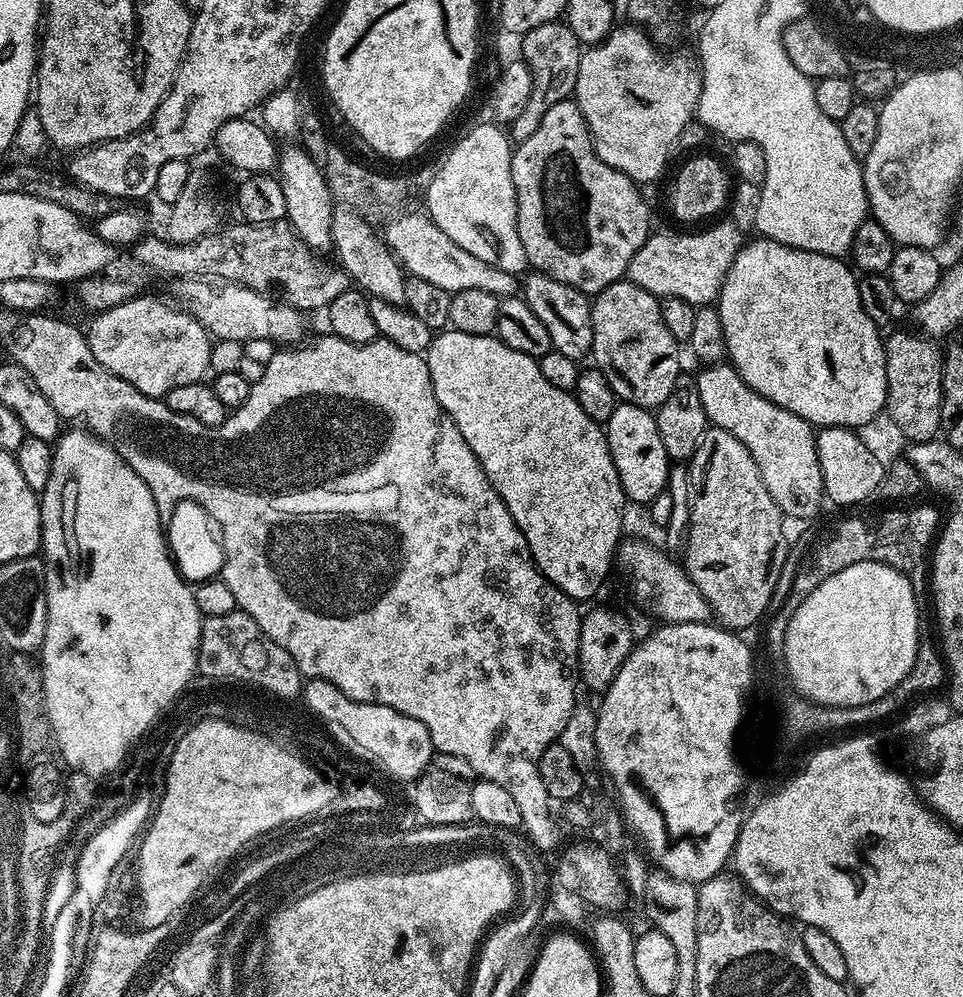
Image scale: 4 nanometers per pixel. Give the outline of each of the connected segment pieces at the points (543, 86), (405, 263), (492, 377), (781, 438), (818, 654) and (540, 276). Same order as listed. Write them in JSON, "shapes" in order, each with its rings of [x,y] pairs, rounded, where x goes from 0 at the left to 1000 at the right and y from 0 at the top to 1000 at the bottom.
{"shapes":[[[[586,22],[555,26],[555,30],[543,33],[538,45],[539,55],[552,75],[552,85],[550,98],[546,98],[546,106],[542,109],[542,114],[539,118],[534,118],[534,122],[530,125],[531,139],[536,142],[550,138],[550,134],[559,130],[571,106],[579,106],[579,102],[591,99],[597,93],[600,62],[604,51],[602,40]]],[[[443,216],[420,217],[416,221],[402,226],[401,244],[411,254],[411,260],[415,262],[421,274],[442,279],[442,283],[451,283],[451,287],[459,287],[459,291],[464,293],[505,291],[520,299],[537,296],[537,274],[517,271],[517,267],[509,267],[509,263],[492,259],[488,251],[480,251],[480,247],[468,241]]],[[[472,331],[458,332],[456,335],[450,336],[442,360],[455,403],[461,408],[462,415],[471,423],[471,427],[476,427],[480,439],[484,439],[484,447],[488,447],[488,451],[492,451],[505,479],[509,479],[513,491],[519,496],[521,504],[530,512],[534,524],[542,532],[542,536],[550,548],[550,556],[553,564],[557,565],[558,572],[576,590],[584,591],[592,601],[599,604],[613,601],[626,588],[631,573],[637,573],[638,557],[641,547],[646,541],[644,533],[648,530],[650,498],[644,486],[642,471],[638,467],[636,457],[631,454],[631,438],[628,430],[624,426],[618,425],[613,419],[613,415],[609,415],[609,411],[604,411],[604,407],[600,407],[594,393],[585,393],[579,391],[579,387],[571,387],[571,383],[567,383],[558,358],[542,355],[542,351],[530,351],[530,347],[522,345],[518,337],[514,335],[497,337],[496,335],[480,335]]],[[[749,363],[728,368],[726,371],[728,373],[722,374],[725,399],[729,399],[729,411],[733,411],[736,426],[762,435],[762,439],[766,439],[766,443],[771,443],[771,447],[775,447],[775,451],[779,451],[779,459],[783,459],[783,463],[791,475],[791,483],[795,483],[795,491],[800,491],[800,499],[804,499],[804,504],[815,519],[845,517],[850,512],[852,505],[857,505],[858,498],[844,426],[829,419],[829,415],[820,415],[820,411],[791,399],[791,395],[782,391],[764,374],[759,364]]],[[[896,562],[887,564],[887,568],[879,568],[879,572],[871,572],[864,579],[858,580],[853,587],[844,592],[840,598],[822,613],[818,620],[818,627],[814,638],[813,669],[818,669],[818,678],[822,686],[828,690],[830,697],[845,706],[857,706],[860,710],[886,710],[902,706],[909,702],[917,702],[919,698],[926,696],[938,685],[949,668],[951,650],[954,648],[957,635],[955,635],[955,614],[951,611],[951,594],[948,583],[940,578],[931,570],[925,570],[923,566]]],[[[553,272],[552,278],[548,282],[543,282],[542,299],[559,315],[559,320],[567,327],[567,332],[571,335],[571,343],[576,352],[588,355],[588,359],[599,363],[605,362],[605,357],[610,358],[615,352],[615,301],[612,294],[602,293],[596,287],[588,283],[579,283],[579,279],[566,277],[565,274]]]]}

